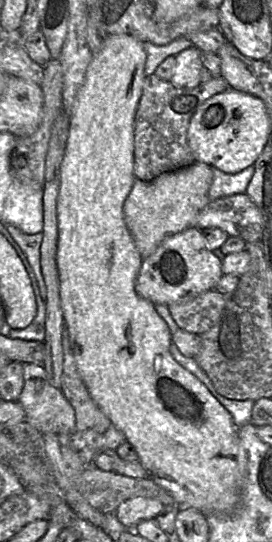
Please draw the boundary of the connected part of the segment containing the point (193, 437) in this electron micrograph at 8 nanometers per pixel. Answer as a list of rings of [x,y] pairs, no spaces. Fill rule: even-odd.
[[[127,34],[108,35],[101,49],[92,56],[86,70],[84,83],[78,91],[74,109],[69,118],[69,135],[60,168],[60,186],[57,199],[56,264],[64,326],[70,338],[78,372],[90,396],[106,414],[112,425],[123,433],[125,440],[133,445],[139,462],[147,470],[149,478],[167,490],[180,508],[191,507],[206,514],[222,513],[231,510],[236,505],[247,468],[247,456],[240,441],[239,427],[233,421],[231,414],[212,396],[206,386],[173,358],[169,350],[171,332],[166,322],[156,312],[154,304],[139,296],[135,291],[135,281],[143,259],[125,224],[123,204],[136,179],[134,175],[134,124],[143,82],[146,77],[144,73],[145,61],[146,52],[141,41]]]

